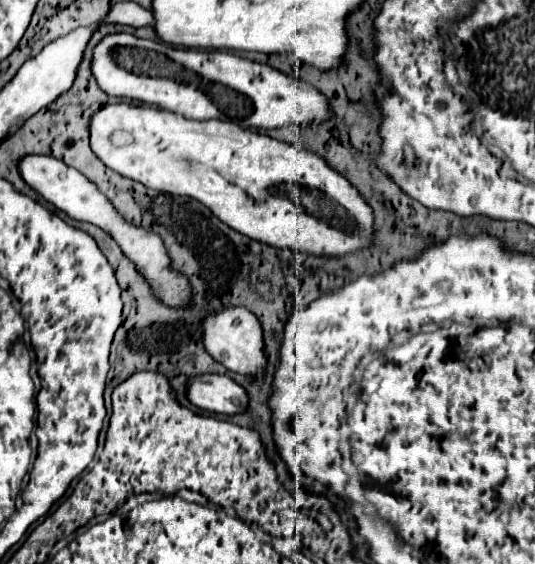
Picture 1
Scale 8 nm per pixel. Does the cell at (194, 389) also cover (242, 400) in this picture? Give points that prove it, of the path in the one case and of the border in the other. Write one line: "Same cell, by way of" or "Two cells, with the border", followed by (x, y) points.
Same cell, by way of (226, 392)

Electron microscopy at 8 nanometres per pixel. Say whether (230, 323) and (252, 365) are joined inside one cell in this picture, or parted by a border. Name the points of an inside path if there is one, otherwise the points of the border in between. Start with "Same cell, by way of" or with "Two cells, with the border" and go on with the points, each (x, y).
Same cell, by way of (237, 343)

